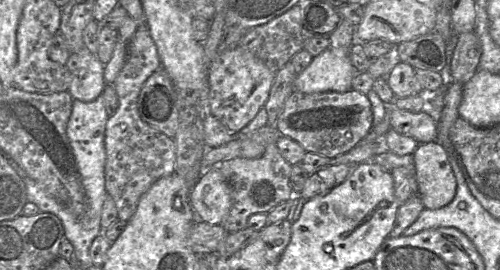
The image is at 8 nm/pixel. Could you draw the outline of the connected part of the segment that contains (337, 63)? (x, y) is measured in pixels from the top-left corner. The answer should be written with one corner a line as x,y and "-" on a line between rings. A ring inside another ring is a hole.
329,47
313,57
309,66
297,74
294,89
303,93
344,93
352,90
355,74
350,54
339,56

